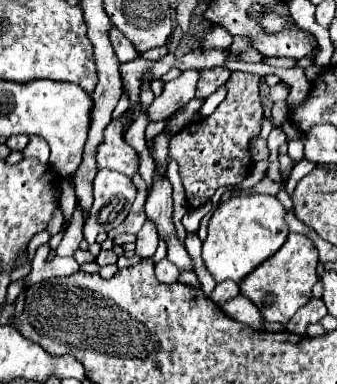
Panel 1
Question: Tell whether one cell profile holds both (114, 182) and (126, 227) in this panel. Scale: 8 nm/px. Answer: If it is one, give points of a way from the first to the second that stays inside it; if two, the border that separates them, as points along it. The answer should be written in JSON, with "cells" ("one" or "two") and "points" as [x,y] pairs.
{"cells":"two","points":[[108,233],[112,229],[117,229],[126,220],[134,201],[137,199],[138,188],[131,181],[131,178]]}

